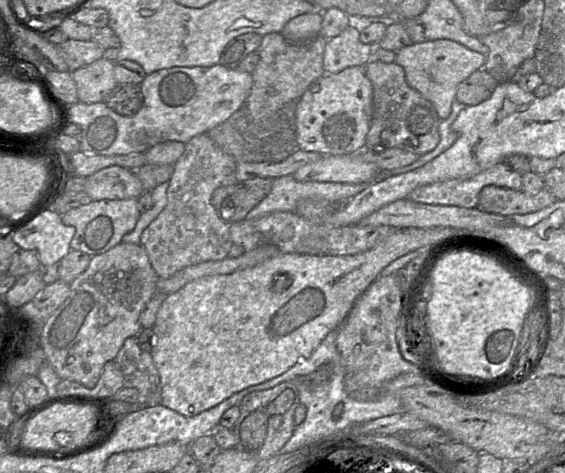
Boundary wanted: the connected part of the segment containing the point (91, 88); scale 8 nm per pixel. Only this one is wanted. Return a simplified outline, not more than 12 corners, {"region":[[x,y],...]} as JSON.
{"region":[[101,58],[72,72],[78,102],[103,102],[118,85]]}

